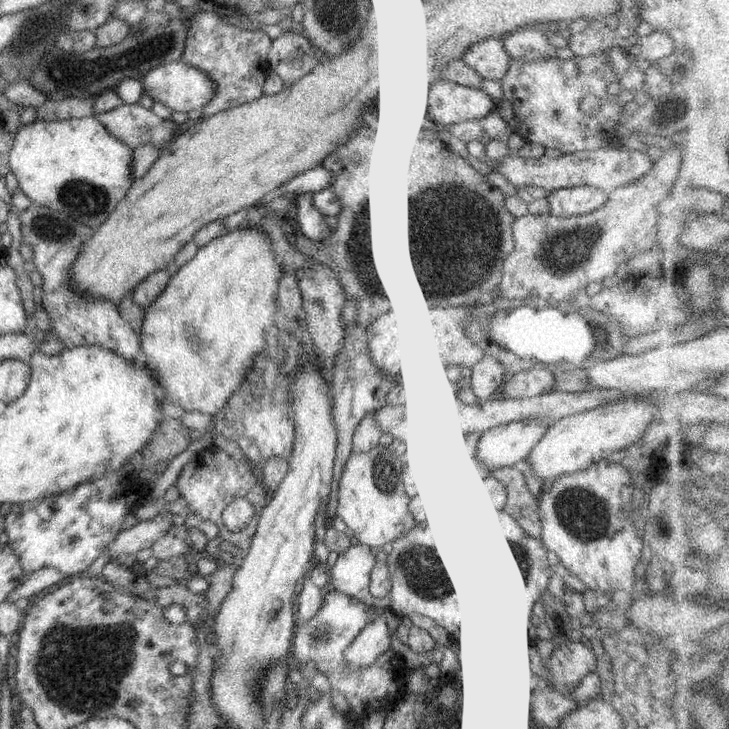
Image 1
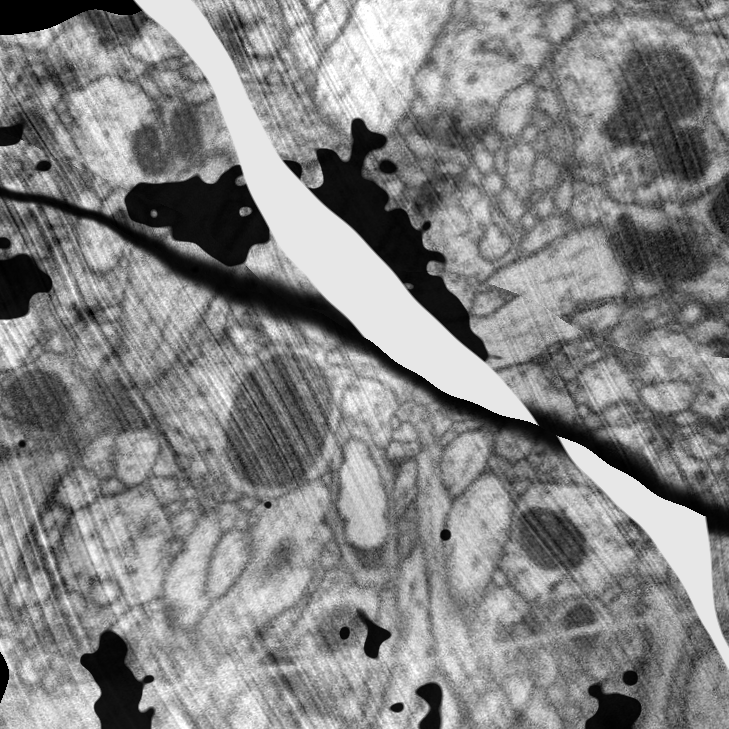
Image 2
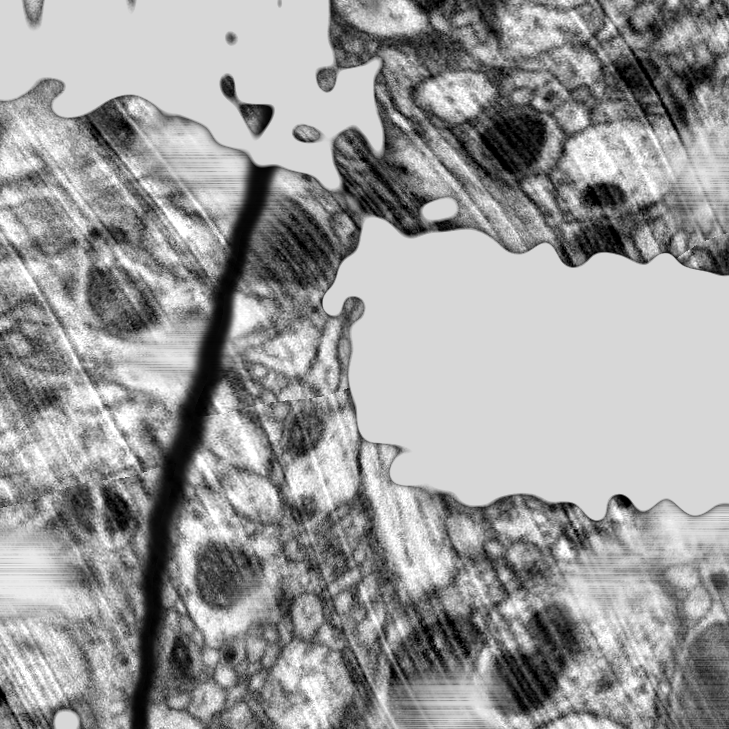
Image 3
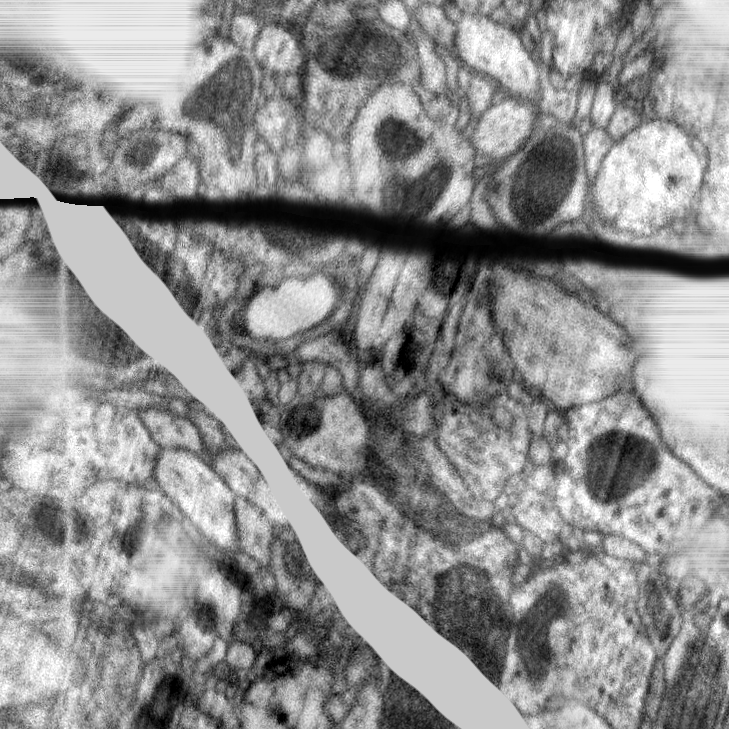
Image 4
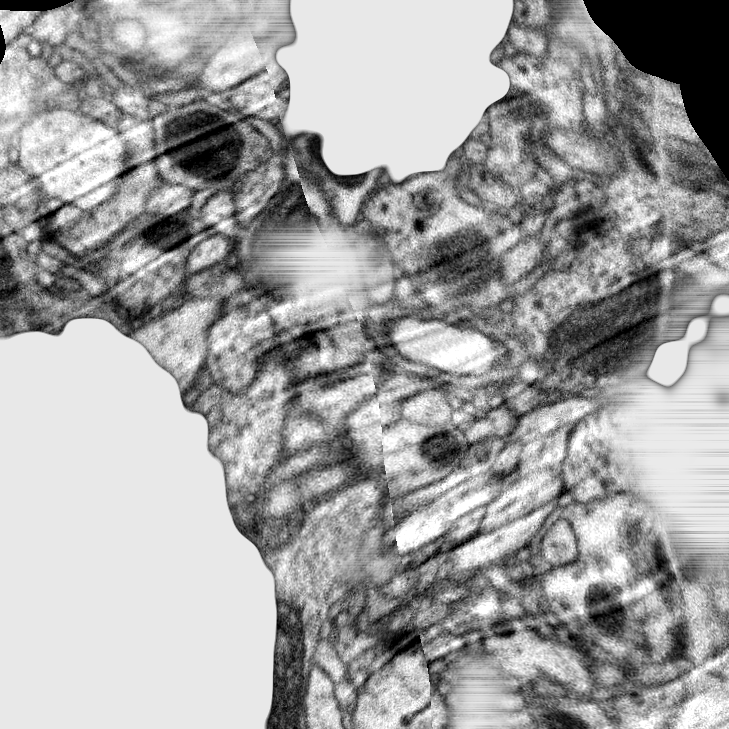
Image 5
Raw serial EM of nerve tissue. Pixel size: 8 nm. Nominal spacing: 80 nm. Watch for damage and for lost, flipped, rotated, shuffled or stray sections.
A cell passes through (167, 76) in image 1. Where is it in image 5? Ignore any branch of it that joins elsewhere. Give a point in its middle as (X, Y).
(266, 95)

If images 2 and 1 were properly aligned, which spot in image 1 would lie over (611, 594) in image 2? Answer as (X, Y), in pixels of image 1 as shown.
(649, 564)

